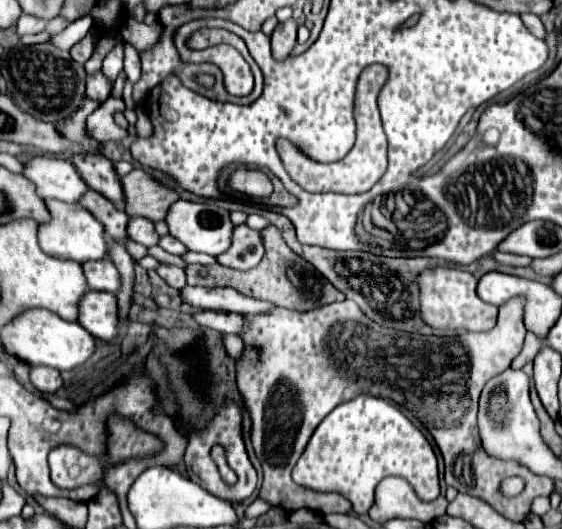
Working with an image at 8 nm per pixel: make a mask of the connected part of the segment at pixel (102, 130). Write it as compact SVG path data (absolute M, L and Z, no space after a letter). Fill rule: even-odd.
M108 97L92 115L86 119L86 135L96 141L118 141L126 137L126 129L118 127L114 121L114 113L123 112L125 103L122 98Z

